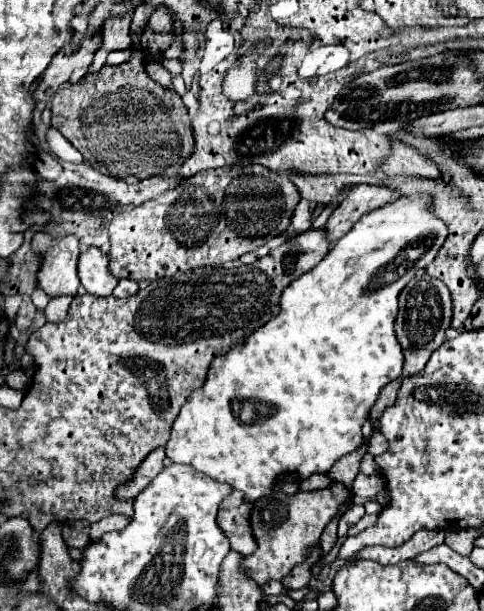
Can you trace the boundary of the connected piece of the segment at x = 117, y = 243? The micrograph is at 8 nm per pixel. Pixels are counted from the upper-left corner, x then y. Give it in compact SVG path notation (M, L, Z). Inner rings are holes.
M234 165L232 169L208 169L208 171L200 171L200 173L192 175L192 177L188 177L188 179L184 179L178 187L174 187L174 189L162 193L160 197L150 199L150 201L146 201L146 203L134 207L134 209L130 209L130 211L118 213L118 215L112 219L112 223L110 223L110 255L108 255L110 265L108 265L108 269L110 269L110 273L112 273L114 277L118 277L118 279L134 279L134 281L148 279L148 281L156 281L156 279L160 279L160 277L168 277L170 273L182 273L182 271L188 271L188 269L198 267L198 265L220 263L220 259L226 259L226 251L224 251L224 249L226 249L226 241L228 241L228 239L230 239L230 249L232 249L232 239L236 239L236 259L238 259L240 255L244 255L244 253L248 253L248 251L254 251L254 249L266 245L272 237L284 233L284 231L288 229L288 225L290 225L290 219L292 219L292 213L294 213L298 201L300 201L300 191L298 191L298 187L296 187L286 175L272 173L272 169L264 169L262 165ZM224 229L236 229L236 235L232 235L232 233L230 233L230 235L224 235Z

